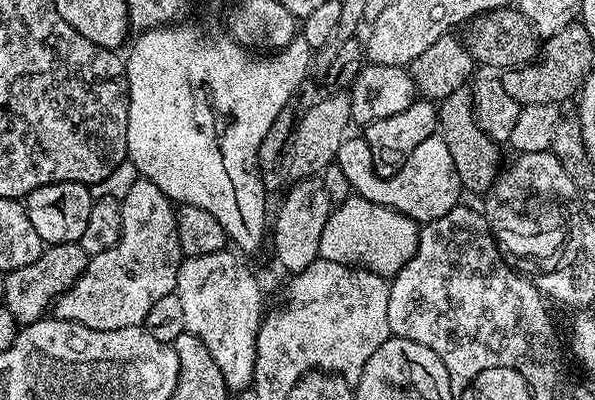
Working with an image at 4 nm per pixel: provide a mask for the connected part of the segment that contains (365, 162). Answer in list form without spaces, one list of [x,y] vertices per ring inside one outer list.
[[[439,133],[421,141],[421,145],[417,145],[417,149],[413,149],[413,153],[404,158],[398,170],[388,174],[391,175],[388,179],[379,176],[382,174],[375,166],[371,147],[363,137],[344,139],[335,163],[348,179],[348,185],[354,194],[365,197],[377,205],[392,207],[420,225],[429,224],[437,217],[445,217],[445,213],[449,213],[461,203],[461,184],[457,177],[457,169],[453,165],[453,157],[449,157],[449,145]]]

